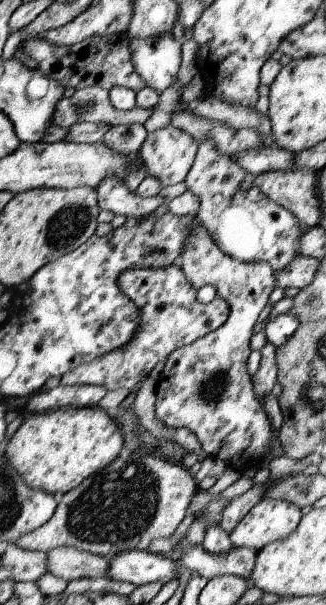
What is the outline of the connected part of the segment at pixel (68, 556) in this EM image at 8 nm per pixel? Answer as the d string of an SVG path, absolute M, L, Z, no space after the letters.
M57 547L55 550L46 552L46 570L55 576L64 578L69 584L70 580L82 579L89 577L90 579L100 579L108 576L108 560L104 556L96 555L75 547Z

